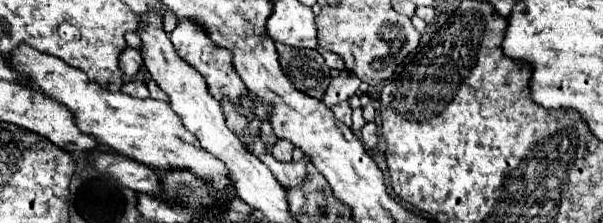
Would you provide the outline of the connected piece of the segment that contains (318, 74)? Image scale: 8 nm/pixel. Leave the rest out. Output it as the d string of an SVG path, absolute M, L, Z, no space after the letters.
M276 44L280 68L288 80L304 94L322 100L330 84L330 68L318 50L298 50L286 44Z

